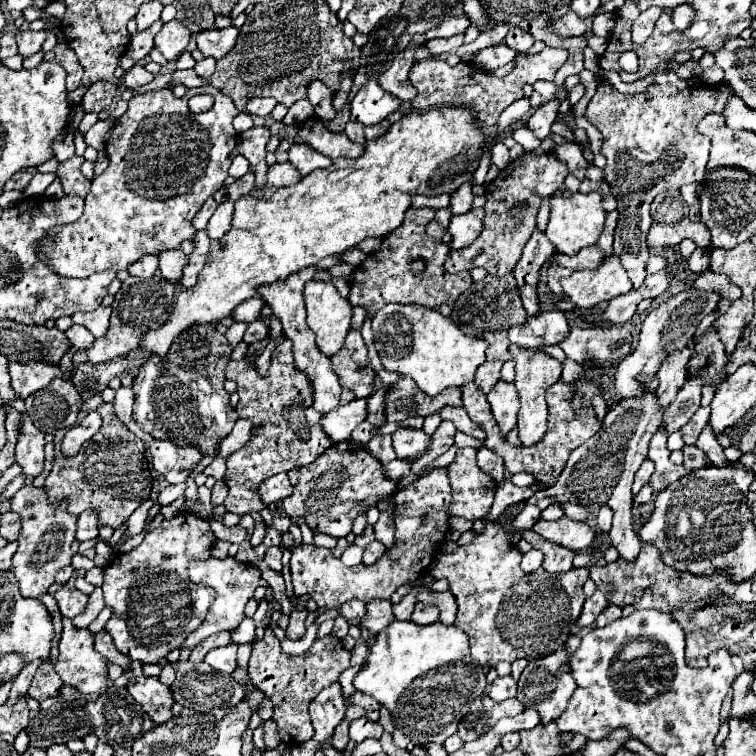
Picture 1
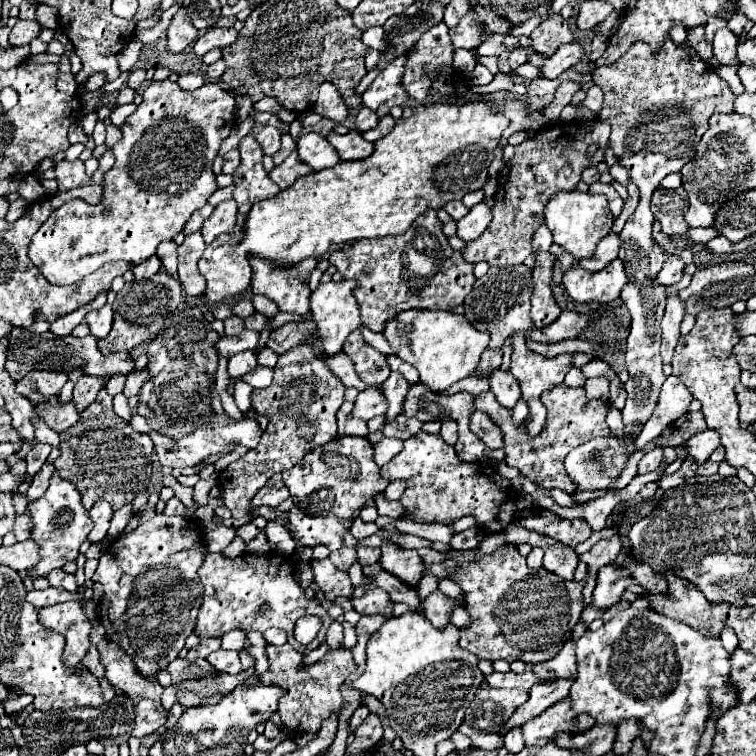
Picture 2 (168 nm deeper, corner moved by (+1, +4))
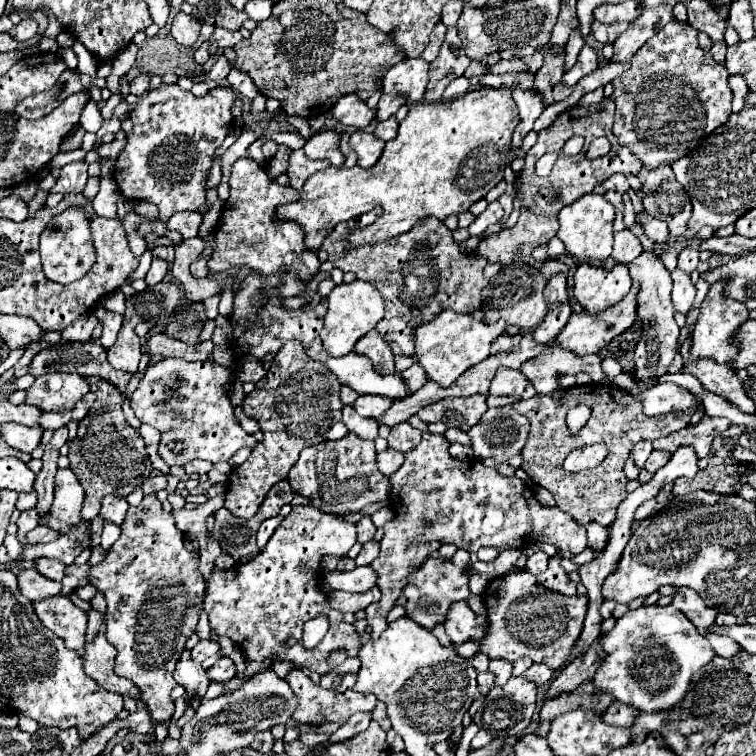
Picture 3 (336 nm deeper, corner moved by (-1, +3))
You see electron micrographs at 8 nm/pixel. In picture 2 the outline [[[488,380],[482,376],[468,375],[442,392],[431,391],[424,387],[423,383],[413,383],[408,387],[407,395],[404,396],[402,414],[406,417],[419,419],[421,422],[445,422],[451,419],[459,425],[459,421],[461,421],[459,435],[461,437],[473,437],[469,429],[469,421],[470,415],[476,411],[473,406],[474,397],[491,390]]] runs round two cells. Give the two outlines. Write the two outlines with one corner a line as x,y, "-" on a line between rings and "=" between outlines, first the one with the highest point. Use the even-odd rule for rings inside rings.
468,375
464,377
457,383
448,387
445,391
433,391
434,393
445,393
446,395
453,395
453,393
459,393
459,391
467,391
471,393
474,397
480,395
481,393
486,393
490,391
491,386
489,385
489,379
482,376
=
413,383
404,396
402,414
421,422
445,422
451,419
459,425
461,421
459,435
473,437
469,429
470,415
476,411
473,404
474,396
467,391
446,395
434,393
424,387
423,383

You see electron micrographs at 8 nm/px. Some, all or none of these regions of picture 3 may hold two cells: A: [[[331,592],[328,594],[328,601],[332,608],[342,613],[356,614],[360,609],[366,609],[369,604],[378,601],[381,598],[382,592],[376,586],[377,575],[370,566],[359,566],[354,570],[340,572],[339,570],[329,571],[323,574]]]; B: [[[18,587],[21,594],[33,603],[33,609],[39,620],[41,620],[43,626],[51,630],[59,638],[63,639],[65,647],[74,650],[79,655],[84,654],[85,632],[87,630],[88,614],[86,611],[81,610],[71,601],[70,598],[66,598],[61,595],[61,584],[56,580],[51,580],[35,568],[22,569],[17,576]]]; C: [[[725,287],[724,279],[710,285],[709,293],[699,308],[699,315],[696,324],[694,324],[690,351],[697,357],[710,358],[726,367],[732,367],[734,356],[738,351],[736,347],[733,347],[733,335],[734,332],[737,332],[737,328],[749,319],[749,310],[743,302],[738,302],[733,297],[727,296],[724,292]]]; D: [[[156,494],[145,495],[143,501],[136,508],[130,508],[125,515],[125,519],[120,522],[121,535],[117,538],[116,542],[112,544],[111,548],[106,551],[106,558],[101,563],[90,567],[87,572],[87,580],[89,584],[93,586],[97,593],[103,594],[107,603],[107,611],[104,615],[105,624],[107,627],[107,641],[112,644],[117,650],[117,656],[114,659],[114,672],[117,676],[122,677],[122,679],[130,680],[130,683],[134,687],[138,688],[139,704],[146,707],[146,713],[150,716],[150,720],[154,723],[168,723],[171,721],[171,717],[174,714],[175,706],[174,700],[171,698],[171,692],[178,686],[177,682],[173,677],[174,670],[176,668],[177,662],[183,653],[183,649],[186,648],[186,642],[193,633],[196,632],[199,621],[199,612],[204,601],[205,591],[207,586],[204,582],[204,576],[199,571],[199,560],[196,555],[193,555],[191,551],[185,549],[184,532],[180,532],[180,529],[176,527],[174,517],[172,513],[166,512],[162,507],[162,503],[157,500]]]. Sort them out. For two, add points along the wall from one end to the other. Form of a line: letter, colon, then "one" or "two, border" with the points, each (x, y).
A: two, border (375, 586), (362, 592), (332, 591)
B: two, border (60, 595), (48, 595), (32, 602)
C: one
D: one

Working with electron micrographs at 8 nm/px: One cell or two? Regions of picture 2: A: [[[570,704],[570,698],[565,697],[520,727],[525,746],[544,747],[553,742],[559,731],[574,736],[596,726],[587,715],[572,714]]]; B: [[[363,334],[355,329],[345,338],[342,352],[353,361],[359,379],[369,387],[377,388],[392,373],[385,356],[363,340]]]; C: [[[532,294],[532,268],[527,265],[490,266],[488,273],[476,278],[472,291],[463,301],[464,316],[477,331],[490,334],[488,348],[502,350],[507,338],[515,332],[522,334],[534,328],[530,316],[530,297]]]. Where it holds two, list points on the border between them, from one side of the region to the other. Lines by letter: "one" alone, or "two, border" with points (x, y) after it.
A: one
B: one
C: one

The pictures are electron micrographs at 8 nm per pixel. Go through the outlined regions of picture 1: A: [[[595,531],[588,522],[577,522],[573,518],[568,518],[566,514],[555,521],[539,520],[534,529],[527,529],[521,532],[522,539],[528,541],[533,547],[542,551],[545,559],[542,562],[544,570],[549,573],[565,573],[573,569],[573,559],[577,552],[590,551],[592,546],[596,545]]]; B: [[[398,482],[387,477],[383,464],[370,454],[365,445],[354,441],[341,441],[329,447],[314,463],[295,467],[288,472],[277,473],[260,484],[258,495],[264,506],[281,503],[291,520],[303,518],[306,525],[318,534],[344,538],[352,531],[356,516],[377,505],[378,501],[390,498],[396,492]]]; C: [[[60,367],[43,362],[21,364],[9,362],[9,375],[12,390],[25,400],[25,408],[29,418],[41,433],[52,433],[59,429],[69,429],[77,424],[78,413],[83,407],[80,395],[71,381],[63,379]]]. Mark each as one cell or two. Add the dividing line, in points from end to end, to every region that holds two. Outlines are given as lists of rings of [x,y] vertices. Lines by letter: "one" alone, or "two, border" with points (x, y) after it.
A: two, border (534, 529), (549, 541), (576, 552)
B: two, border (287, 472), (287, 478), (292, 486), (292, 491), (280, 502)
C: two, border (62, 378), (54, 378), (46, 386), (30, 394), (25, 400)

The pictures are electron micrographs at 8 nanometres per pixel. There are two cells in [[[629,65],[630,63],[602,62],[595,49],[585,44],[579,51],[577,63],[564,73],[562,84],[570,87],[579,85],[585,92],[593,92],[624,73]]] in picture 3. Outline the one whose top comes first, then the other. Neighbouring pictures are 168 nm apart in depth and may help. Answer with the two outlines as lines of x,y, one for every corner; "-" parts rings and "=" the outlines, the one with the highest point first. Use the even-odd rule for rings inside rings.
585,44
581,51
579,51
577,63
567,73
564,73
562,84
570,87
578,85
578,81
581,81
591,72
596,71
597,67
600,67
601,62
595,49
=
601,62
600,67
596,71
585,76
585,78
578,81
578,85
584,89
585,92
593,92
596,88
604,87
608,82
629,69
630,63
621,64
618,62

